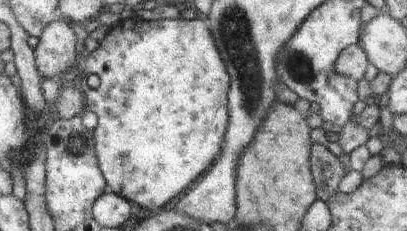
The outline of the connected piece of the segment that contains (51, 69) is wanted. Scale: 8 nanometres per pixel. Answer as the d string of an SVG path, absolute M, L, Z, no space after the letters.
M61 17L49 23L34 48L37 70L41 77L53 78L67 73L75 62L75 34Z

